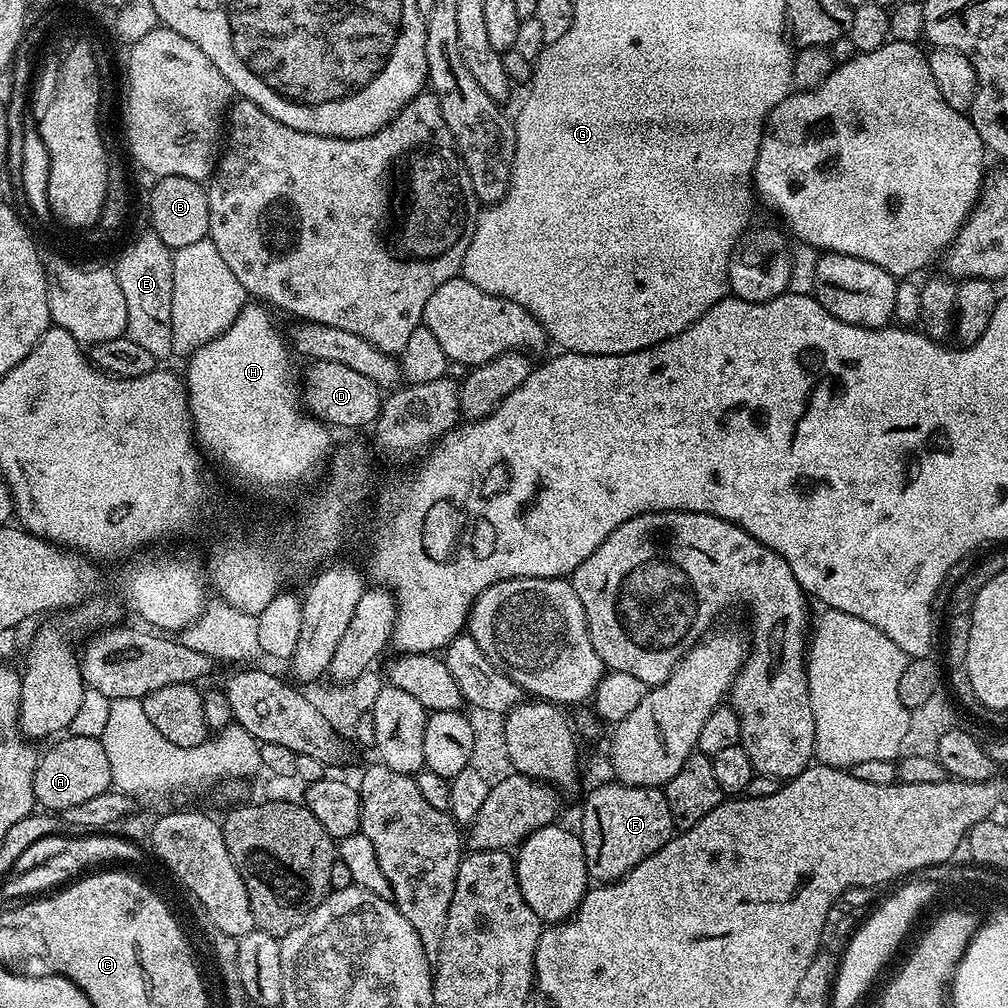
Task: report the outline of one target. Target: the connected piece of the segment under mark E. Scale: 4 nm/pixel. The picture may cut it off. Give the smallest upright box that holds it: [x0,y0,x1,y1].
[120,230,173,362]

